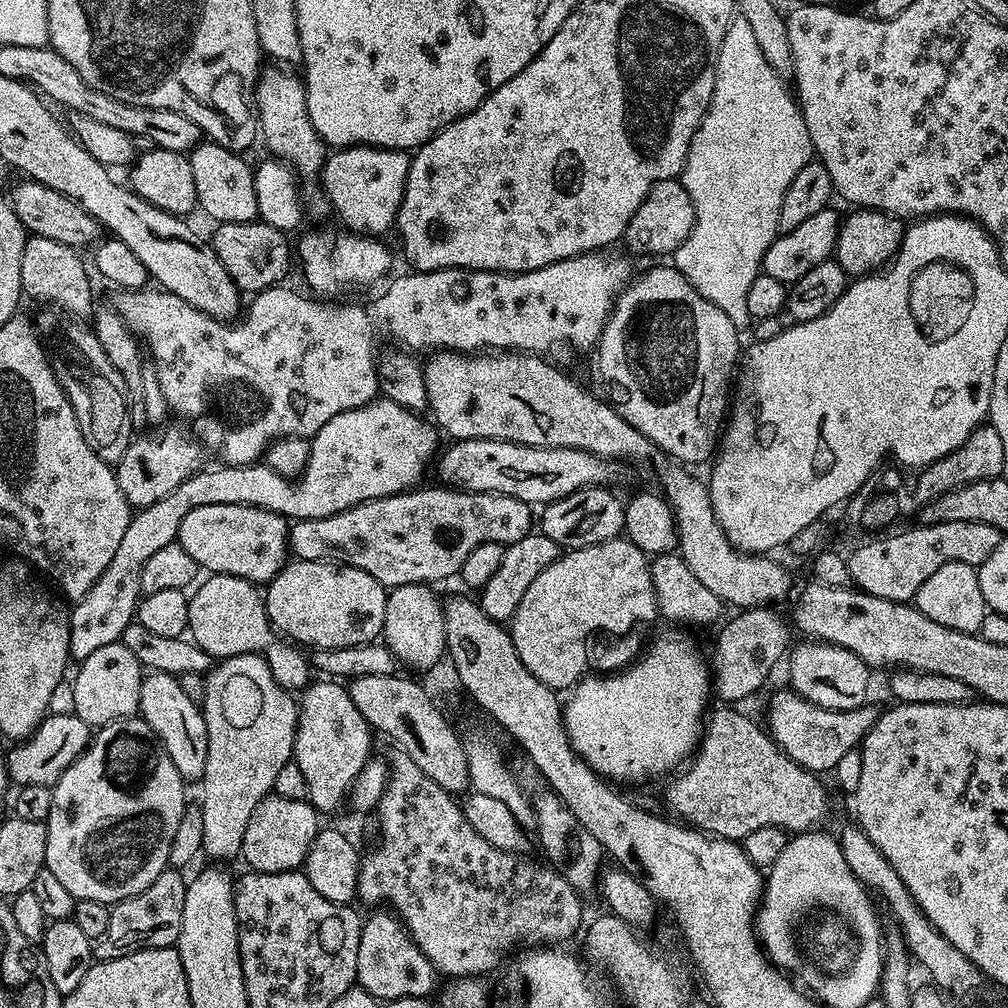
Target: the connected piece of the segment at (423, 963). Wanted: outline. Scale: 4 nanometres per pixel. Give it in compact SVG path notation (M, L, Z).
M376 910L368 920L363 921L360 930L358 957L356 965L356 981L357 985L364 992L370 993L372 997L376 997L382 1001L401 1000L404 997L412 999L425 999L430 996L430 992L436 986L438 981L438 973L436 968L430 963L429 959L420 951L417 944L409 937L404 925L395 913L388 910Z

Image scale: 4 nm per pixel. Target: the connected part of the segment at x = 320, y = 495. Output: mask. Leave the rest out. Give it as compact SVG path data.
M385 398L371 400L366 406L346 410L311 437L312 449L306 470L295 480L282 478L263 462L209 467L186 478L182 486L174 486L166 498L139 509L122 534L122 543L114 550L110 566L102 570L102 578L90 586L82 599L71 605L69 657L79 662L90 658L98 646L117 643L126 626L134 623L136 606L142 599L140 578L142 566L162 546L177 543L182 518L198 506L254 506L296 520L330 518L342 510L350 510L362 502L397 496L419 485L424 471L437 459L438 432L423 415L412 412Z

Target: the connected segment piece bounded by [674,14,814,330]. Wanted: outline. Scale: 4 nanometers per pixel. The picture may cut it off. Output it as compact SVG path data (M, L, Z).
M739 14L733 15L718 50L710 106L690 142L684 169L678 177L686 194L690 194L690 202L694 202L696 225L690 230L690 238L678 246L674 266L706 302L714 302L714 306L734 322L737 330L744 330L747 324L749 327L753 323L746 298L754 278L761 275L766 250L780 232L778 214L782 210L782 198L786 190L790 190L790 182L794 182L798 170L813 160L810 130L806 130L793 89L774 71L770 62L766 62L750 30L750 22Z

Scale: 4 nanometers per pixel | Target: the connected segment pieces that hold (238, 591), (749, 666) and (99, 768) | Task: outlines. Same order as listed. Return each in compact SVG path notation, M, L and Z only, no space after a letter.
M215 573L206 579L196 592L191 593L188 601L188 634L196 645L216 660L242 653L261 654L282 687L292 692L306 688L312 680L311 663L297 645L280 639L271 627L257 587L234 575Z
M757 606L747 610L740 610L735 613L736 617L721 630L716 636L716 645L712 648L712 656L710 652L710 675L714 685L715 695L721 696L724 702L740 702L736 700L744 700L747 696L752 696L764 683L768 680L768 675L776 668L776 663L785 659L786 653L789 651L788 644L788 628L790 632L790 624L780 612L772 606Z
M139 715L127 716L109 724L99 725L88 742L87 750L71 766L64 769L55 784L51 785L52 801L50 802L50 814L46 821L48 833L46 834L44 867L50 870L50 874L55 874L62 881L62 886L66 886L66 890L70 890L70 894L74 894L76 901L89 900L111 906L117 904L119 900L125 900L146 890L146 886L150 886L150 882L154 882L154 878L158 878L158 874L162 874L165 868L169 867L170 842L174 842L174 834L178 831L178 822L182 822L182 814L186 807L184 788L186 788L186 781L178 774L174 762L170 762L170 754L166 754L166 750L158 742L154 730L150 730L150 726Z

